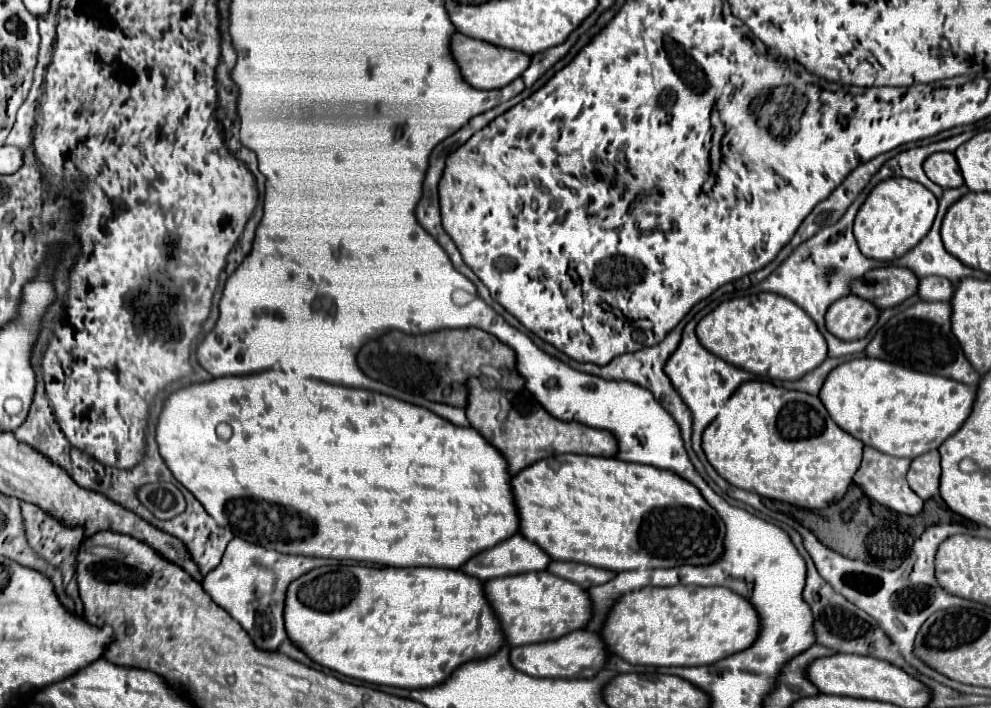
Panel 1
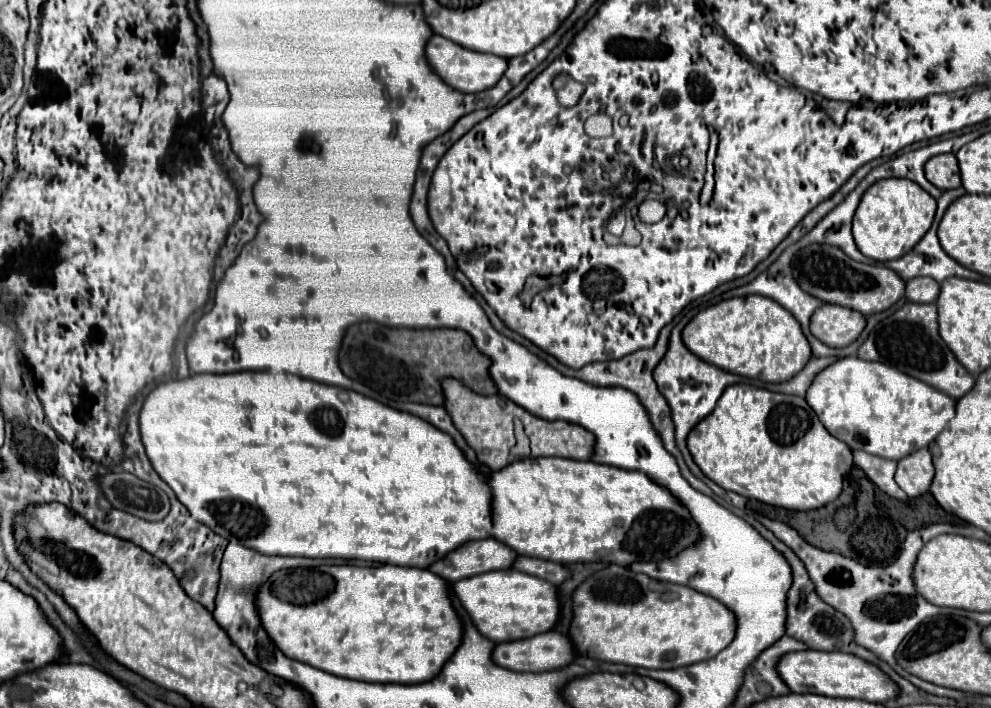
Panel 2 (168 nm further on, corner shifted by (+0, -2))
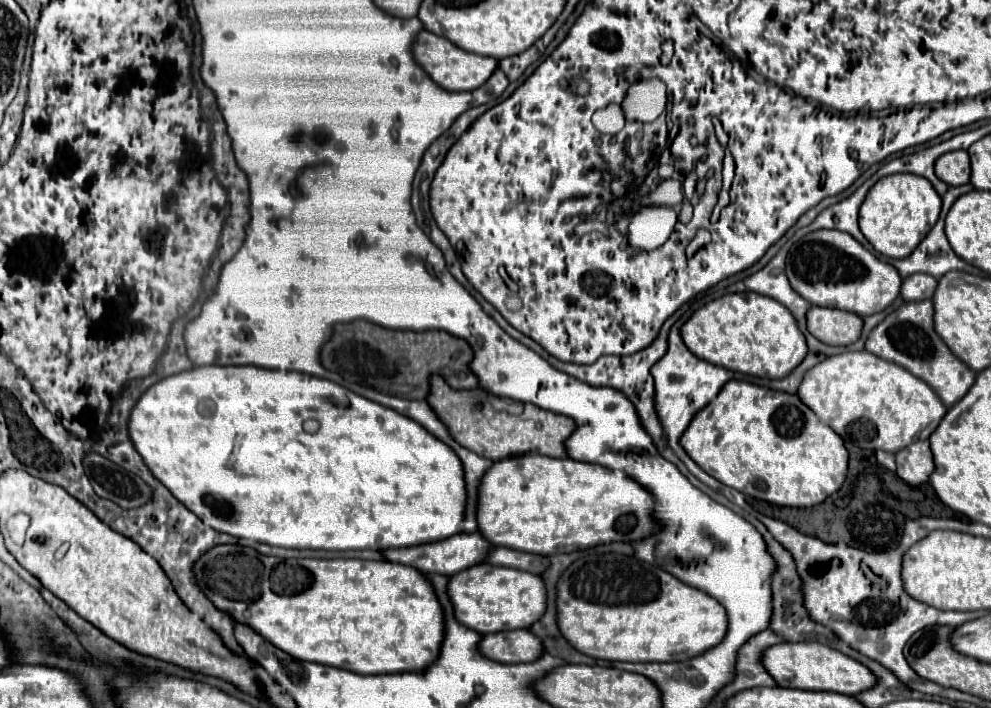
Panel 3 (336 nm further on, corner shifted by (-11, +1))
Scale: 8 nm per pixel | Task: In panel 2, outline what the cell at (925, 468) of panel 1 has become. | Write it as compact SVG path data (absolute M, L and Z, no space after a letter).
M920 448L920 450L904 456L904 460L898 462L896 476L894 476L896 484L910 498L916 498L916 496L928 492L932 478L934 478L934 466L932 466L932 456L926 448Z

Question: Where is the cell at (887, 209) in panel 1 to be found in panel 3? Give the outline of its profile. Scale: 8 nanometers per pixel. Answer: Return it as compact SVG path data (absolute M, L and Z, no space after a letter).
M897 173L879 179L869 189L859 211L859 227L877 253L891 259L903 259L911 255L913 249L931 231L939 219L939 213L941 197L935 193L933 185L927 179L909 173Z

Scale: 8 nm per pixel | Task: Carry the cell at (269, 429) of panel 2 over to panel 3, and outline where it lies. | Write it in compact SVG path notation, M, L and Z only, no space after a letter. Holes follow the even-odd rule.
M209 365L209 367L195 367L191 371L183 371L177 375L171 375L167 379L157 381L155 385L151 385L143 397L137 401L133 413L131 413L131 421L129 421L129 429L131 429L131 439L135 441L135 447L139 449L139 453L143 453L143 459L147 461L147 467L153 471L153 475L171 489L171 493L183 501L183 505L187 505L187 509L191 509L205 525L211 525L215 531L239 537L239 539L253 539L259 543L267 543L267 545L277 545L277 547L287 547L287 549L327 549L327 551L347 551L347 549L399 549L399 547L417 547L417 545L425 545L425 543L437 543L443 539L449 539L457 533L463 533L463 525L465 525L465 507L467 507L467 487L465 487L465 473L463 473L463 463L459 461L459 457L455 455L455 451L445 445L443 441L439 441L435 435L427 433L427 429L423 429L423 425L419 425L417 421L411 421L409 417L403 417L401 413L383 407L371 399L365 399L353 391L349 391L343 385L337 385L329 379L319 379L319 377L311 377L307 373L299 373L299 371L271 371L271 369L263 369L263 367L219 367L219 365ZM307 419L317 419L319 429L309 433L303 429L303 423Z

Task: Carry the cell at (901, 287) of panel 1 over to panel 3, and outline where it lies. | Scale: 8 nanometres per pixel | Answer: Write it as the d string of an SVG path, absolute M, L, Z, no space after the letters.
M835 229L813 231L797 241L787 257L787 277L795 291L813 305L835 307L861 317L887 309L899 297L903 283L893 265L871 255L849 233Z

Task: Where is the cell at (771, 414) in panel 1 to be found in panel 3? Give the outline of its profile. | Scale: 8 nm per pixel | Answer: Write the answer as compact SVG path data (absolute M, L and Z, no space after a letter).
M729 381L725 385L725 389L703 409L699 411L699 415L695 415L695 419L691 421L691 425L687 427L687 431L681 437L681 445L685 447L685 451L689 453L689 457L693 457L693 461L711 477L715 477L717 481L721 481L723 485L729 485L745 495L775 503L775 505L785 505L785 507L815 507L819 503L823 503L827 497L831 497L833 493L837 493L841 489L841 485L847 479L847 465L849 465L849 451L845 449L845 441L831 429L827 427L823 421L817 419L817 415L803 405L803 401L799 399L799 395L791 395L791 393L783 393L783 391L773 391L755 383L747 383L747 381Z

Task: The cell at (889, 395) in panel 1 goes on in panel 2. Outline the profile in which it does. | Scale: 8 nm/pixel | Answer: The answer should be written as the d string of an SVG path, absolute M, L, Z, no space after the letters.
M858 356L840 358L830 366L826 366L822 372L818 372L810 388L806 390L806 400L808 406L816 412L818 420L824 424L824 428L834 438L846 442L850 450L864 450L868 454L890 460L900 460L914 450L926 448L950 422L956 404L956 400L952 400L950 396L892 366L886 366L882 362L866 362Z

